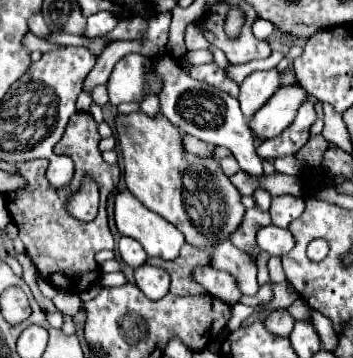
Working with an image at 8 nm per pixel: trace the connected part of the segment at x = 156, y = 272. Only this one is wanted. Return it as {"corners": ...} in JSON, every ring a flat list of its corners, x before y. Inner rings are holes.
{"corners":[[143,264,141,268,135,268,135,284,137,288,149,298,159,300,169,292,169,274,163,268]]}

